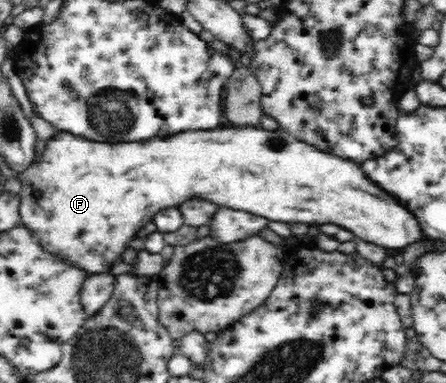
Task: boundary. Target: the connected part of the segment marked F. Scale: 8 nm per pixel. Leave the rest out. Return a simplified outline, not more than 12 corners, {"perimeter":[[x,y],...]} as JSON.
{"perimeter":[[258,125],[108,145],[24,171],[52,252],[118,262],[183,200],[338,222],[400,252],[412,215],[354,162]]}

